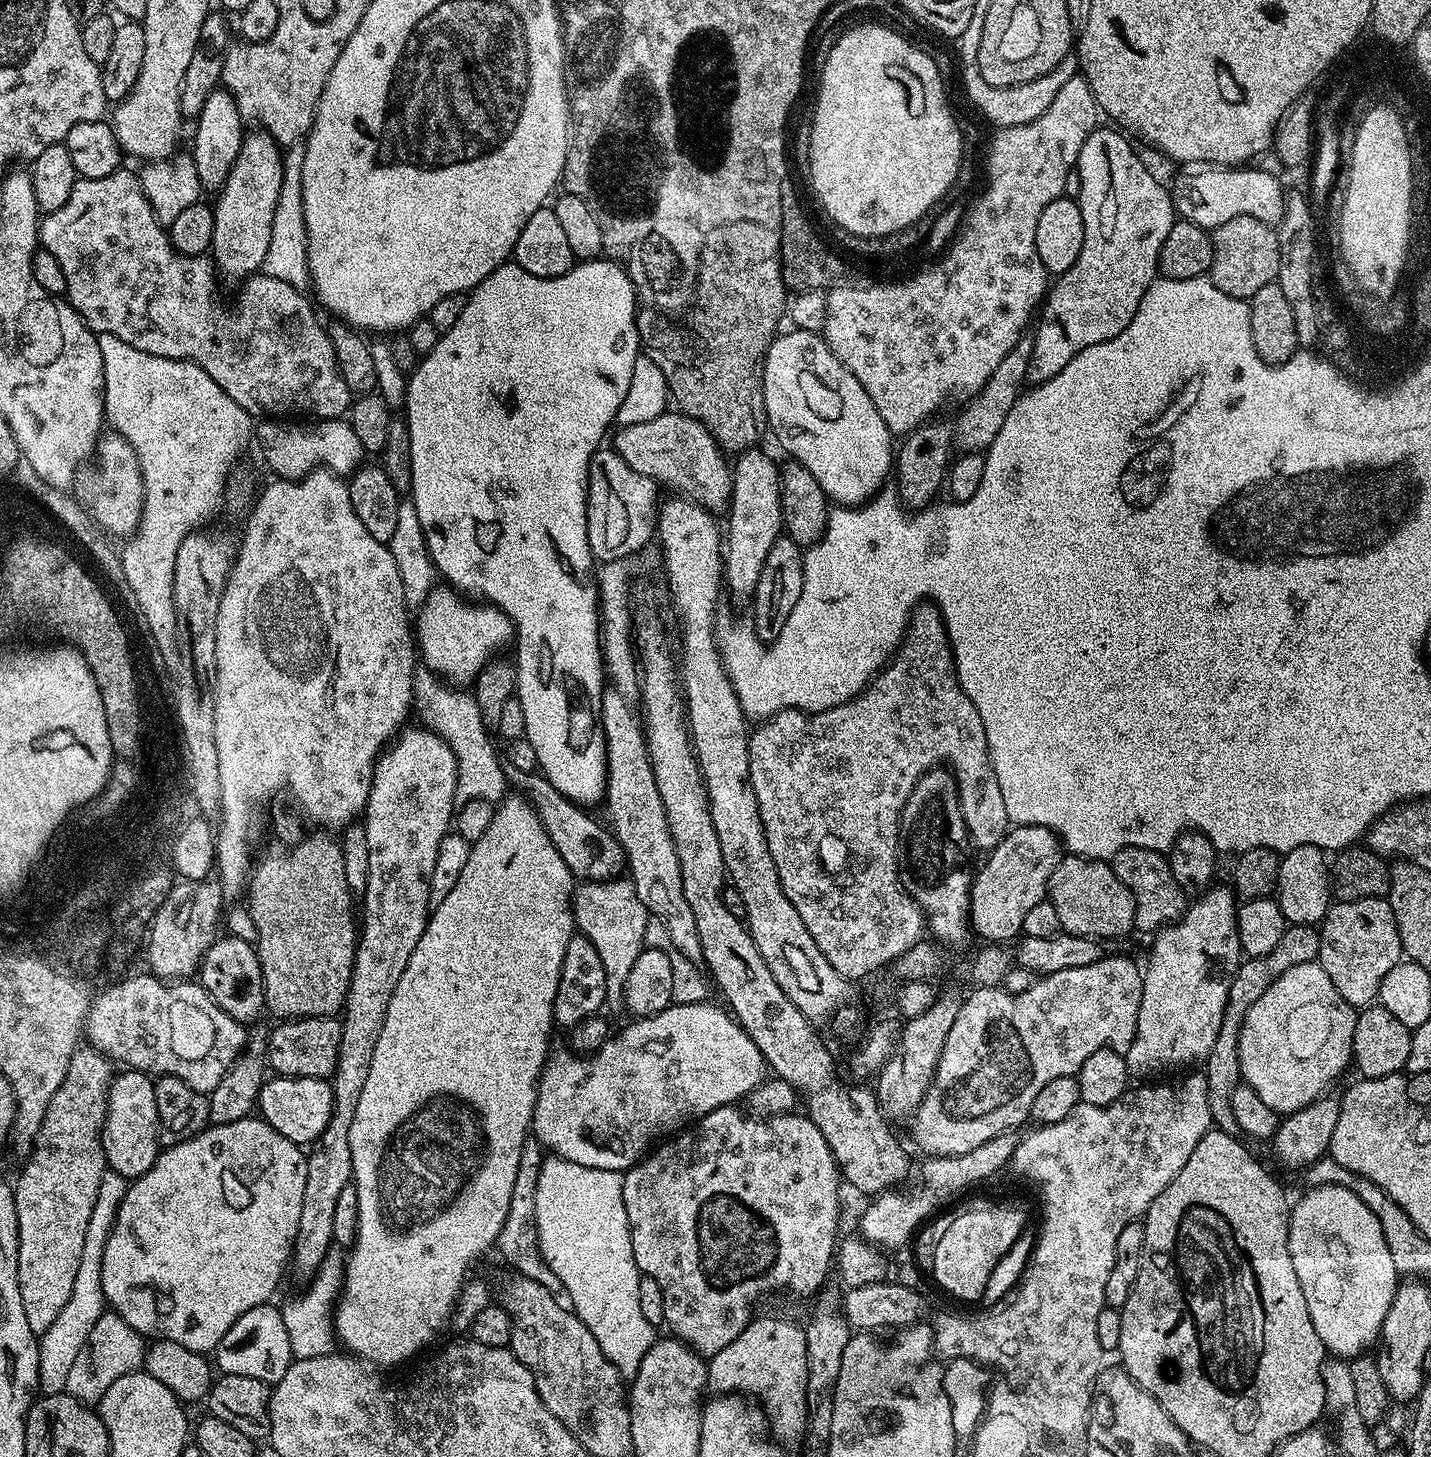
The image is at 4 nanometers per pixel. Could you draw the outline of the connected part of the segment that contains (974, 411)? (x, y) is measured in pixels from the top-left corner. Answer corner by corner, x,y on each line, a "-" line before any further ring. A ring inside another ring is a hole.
1025,334
1002,358
1001,364
994,369
994,374
986,378
986,386
978,390
978,394
971,397
964,405
964,410
959,414
953,425
953,447
959,453
987,451
998,436
998,431
1002,430
1002,425
1009,417
1010,410
1020,399
1026,388
1026,379
1028,377
1028,366
1032,357
1032,336

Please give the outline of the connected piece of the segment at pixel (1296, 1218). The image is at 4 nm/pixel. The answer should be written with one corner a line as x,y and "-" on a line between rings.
1340,1184
1315,1185
1296,1203
1289,1211
1288,1220
1288,1245
1290,1258
1293,1259
1294,1272
1298,1274
1298,1282
1302,1286
1302,1294
1306,1294
1306,1310
1310,1310
1310,1322
1314,1322
1314,1330
1318,1330
1318,1338
1322,1338
1325,1349
1336,1358
1355,1358
1367,1353
1372,1343
1379,1341
1382,1336
1386,1310
1390,1310
1390,1302
1394,1302
1394,1294
1398,1287
1397,1270
1394,1260
1390,1258
1389,1247
1386,1246
1385,1235
1382,1234
1381,1223
1373,1211
1353,1191

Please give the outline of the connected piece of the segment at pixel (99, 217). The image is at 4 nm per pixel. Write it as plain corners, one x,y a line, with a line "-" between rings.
117,170
114,174
106,174
106,178
77,179
74,190
70,190
70,198
66,198
66,203
58,206
58,210
47,213
38,224
39,243
42,245
43,251
54,254
54,258
58,258
58,266
62,266
62,275
66,277
67,303
71,304
75,312
83,318
84,325
100,336
122,338
122,342
134,346
134,350
142,350
155,356
165,356
175,360
193,360
195,364
202,366
202,370
206,370
206,374
210,374
210,378
214,378
214,382
218,382
218,386
222,386
222,390
226,390
226,394
230,394
230,398
234,398
234,402
238,402
238,406
242,406
242,410
246,410
250,414
264,412
260,414
267,414
272,418
304,418
307,417
304,415
309,412
310,415
316,416
312,418
317,421
343,417
348,411
347,406
344,405
344,391
348,387
346,382
342,382
342,374
338,370
334,358
332,340
328,337
327,327
323,323
320,325
320,320
316,317
317,309
314,307
313,301
311,299
308,301
301,289
290,286
288,282
282,282
273,276
253,274
241,283
244,285
241,286
240,293
236,296
236,305
232,309
223,308
219,298
216,297
218,273
213,261
204,254
183,256
173,248
165,225
156,219
156,212
146,198
144,188
140,185
139,175
135,171
124,171

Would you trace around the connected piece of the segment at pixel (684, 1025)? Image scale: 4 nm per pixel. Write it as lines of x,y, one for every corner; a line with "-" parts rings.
701,1002
690,1005
671,1003
658,1014
633,1019
631,1021
633,1024
626,1025
617,1036
616,1033
609,1035
606,1043
591,1054
577,1054
572,1050
567,1050
568,1052
553,1051
544,1064
544,1069
540,1071
540,1085
536,1087
536,1105
532,1115
531,1135
535,1139
537,1136
548,1147
549,1153
560,1156
563,1160
578,1162
578,1166
590,1166
598,1170
614,1170
623,1173
637,1163
661,1138
679,1133
681,1129
699,1120
701,1116
710,1114
719,1108
735,1105
738,1102
736,1100
740,1099
741,1101
746,1098
766,1080
764,1055
758,1050
754,1038
750,1038
750,1034
746,1034
744,1027
736,1021
735,1016
727,1007
721,1006
719,1008
716,1004
708,1003

